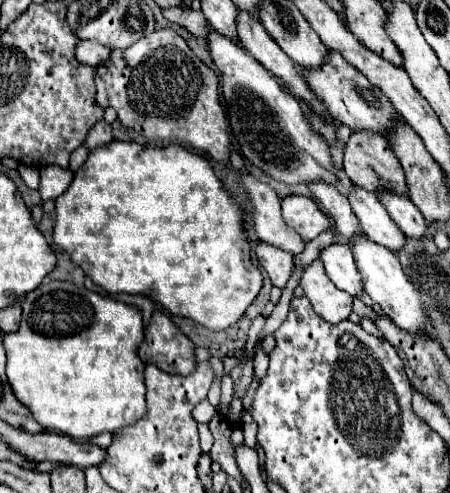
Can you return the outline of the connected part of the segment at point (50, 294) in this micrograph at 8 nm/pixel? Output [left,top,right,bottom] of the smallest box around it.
[4,280,146,440]

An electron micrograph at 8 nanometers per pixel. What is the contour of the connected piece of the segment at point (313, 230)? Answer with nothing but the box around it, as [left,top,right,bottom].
[282,196,330,240]

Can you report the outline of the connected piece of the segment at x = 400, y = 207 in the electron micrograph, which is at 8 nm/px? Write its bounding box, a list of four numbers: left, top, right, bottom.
[378,190,428,240]

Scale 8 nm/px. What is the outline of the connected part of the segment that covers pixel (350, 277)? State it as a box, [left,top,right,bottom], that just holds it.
[320,244,364,298]

